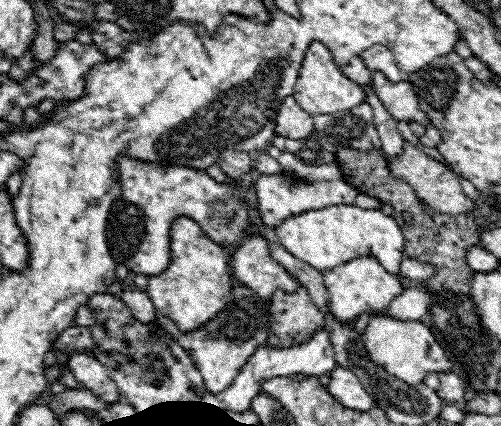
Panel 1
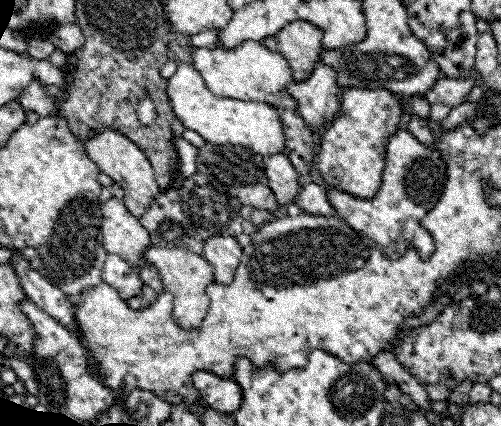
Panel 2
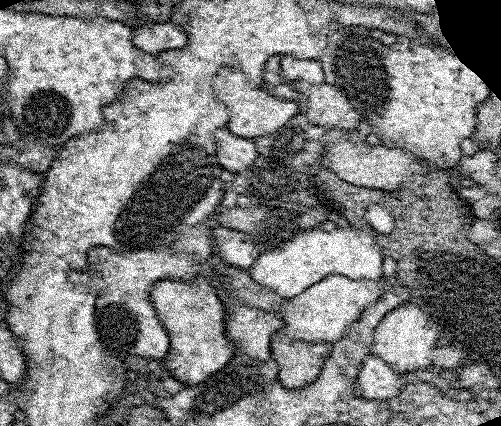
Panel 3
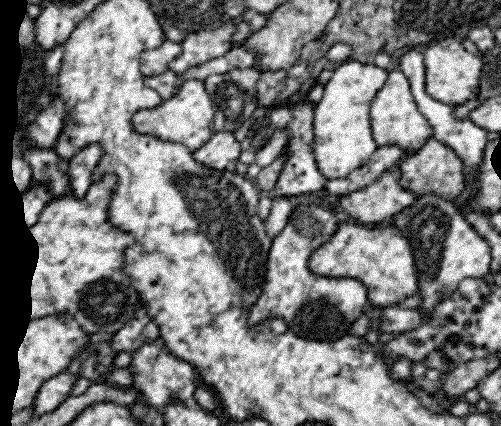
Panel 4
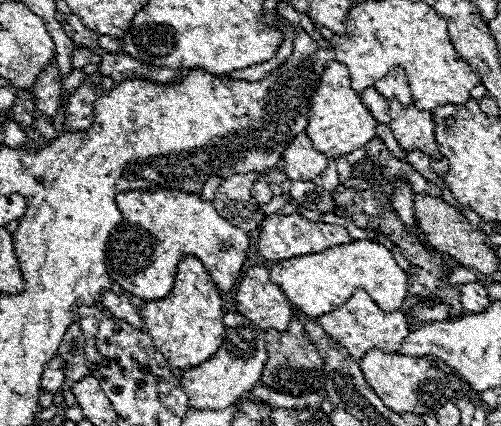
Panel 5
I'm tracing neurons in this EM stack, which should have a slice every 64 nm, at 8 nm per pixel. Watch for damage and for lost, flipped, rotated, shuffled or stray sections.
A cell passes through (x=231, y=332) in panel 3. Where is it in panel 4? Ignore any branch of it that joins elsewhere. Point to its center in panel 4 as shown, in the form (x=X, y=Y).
(x=384, y=198)

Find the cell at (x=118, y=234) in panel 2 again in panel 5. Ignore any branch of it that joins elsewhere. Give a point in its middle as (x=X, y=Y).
(x=414, y=130)

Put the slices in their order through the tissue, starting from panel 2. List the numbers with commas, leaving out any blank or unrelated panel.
2, 3, 4, 1, 5

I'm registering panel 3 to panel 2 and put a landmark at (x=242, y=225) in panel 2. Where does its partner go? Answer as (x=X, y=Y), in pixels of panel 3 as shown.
(x=235, y=187)

